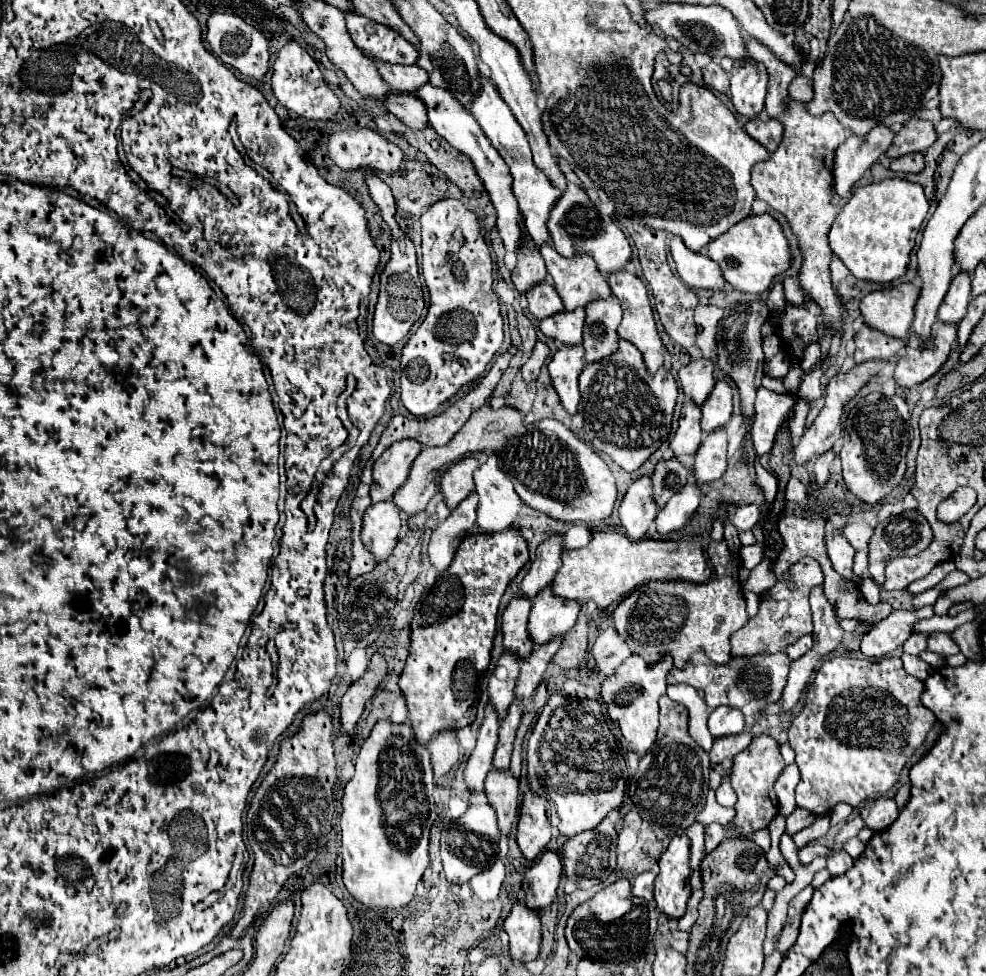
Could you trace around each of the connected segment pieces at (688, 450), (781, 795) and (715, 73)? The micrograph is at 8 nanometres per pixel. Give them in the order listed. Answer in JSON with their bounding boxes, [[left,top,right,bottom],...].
[[670,401,702,457],[774,765,800,815],[704,61,730,93]]

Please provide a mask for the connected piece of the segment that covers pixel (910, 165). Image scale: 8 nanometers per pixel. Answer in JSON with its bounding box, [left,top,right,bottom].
[890,153,924,173]

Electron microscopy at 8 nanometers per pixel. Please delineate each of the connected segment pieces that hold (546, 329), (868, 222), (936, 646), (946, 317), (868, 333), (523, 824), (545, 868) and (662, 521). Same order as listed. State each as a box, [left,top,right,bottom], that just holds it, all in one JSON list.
[[540,309,584,347],[828,177,930,283],[928,631,958,655],[938,273,970,323],[854,325,904,363],[516,791,551,859],[524,851,562,911],[656,485,702,535]]

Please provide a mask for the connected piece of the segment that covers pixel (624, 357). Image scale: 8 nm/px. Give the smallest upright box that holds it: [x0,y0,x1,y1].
[578,339,678,471]

